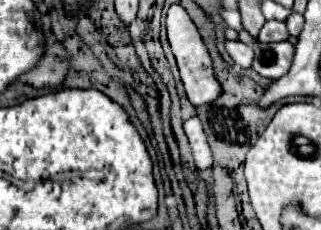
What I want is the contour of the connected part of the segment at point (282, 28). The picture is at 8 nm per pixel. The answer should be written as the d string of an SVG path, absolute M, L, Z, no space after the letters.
M270 20L265 22L265 26L261 28L258 41L259 42L281 42L289 38L289 33L285 22L279 20Z

